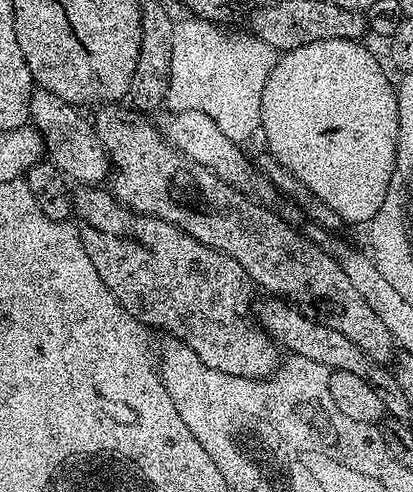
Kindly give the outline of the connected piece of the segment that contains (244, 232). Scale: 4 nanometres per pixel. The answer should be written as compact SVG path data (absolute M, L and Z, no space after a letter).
M104 105L99 108L94 119L94 130L100 143L108 150L109 164L114 168L110 175L110 190L113 197L139 215L153 215L156 219L166 221L178 229L182 229L191 239L198 240L215 251L221 251L225 260L231 261L239 270L245 271L257 288L265 287L273 296L295 305L310 319L316 319L330 329L342 333L342 337L350 337L358 333L360 343L358 349L372 351L391 351L392 334L385 323L379 319L378 313L370 309L370 305L362 299L354 289L340 263L331 254L324 252L316 243L311 243L300 231L295 231L284 219L279 219L268 205L261 205L255 198L222 181L206 165L198 165L198 161L190 161L186 153L182 153L160 135L144 119L128 119L128 115L120 105Z

